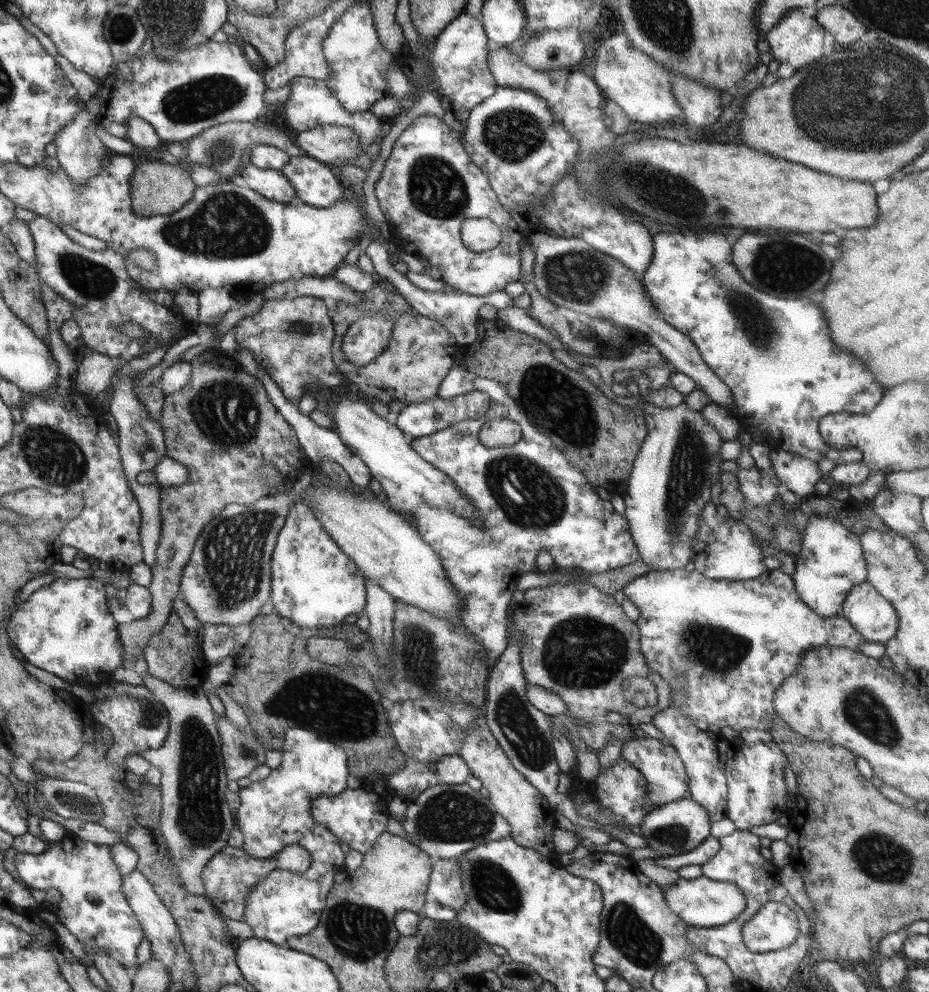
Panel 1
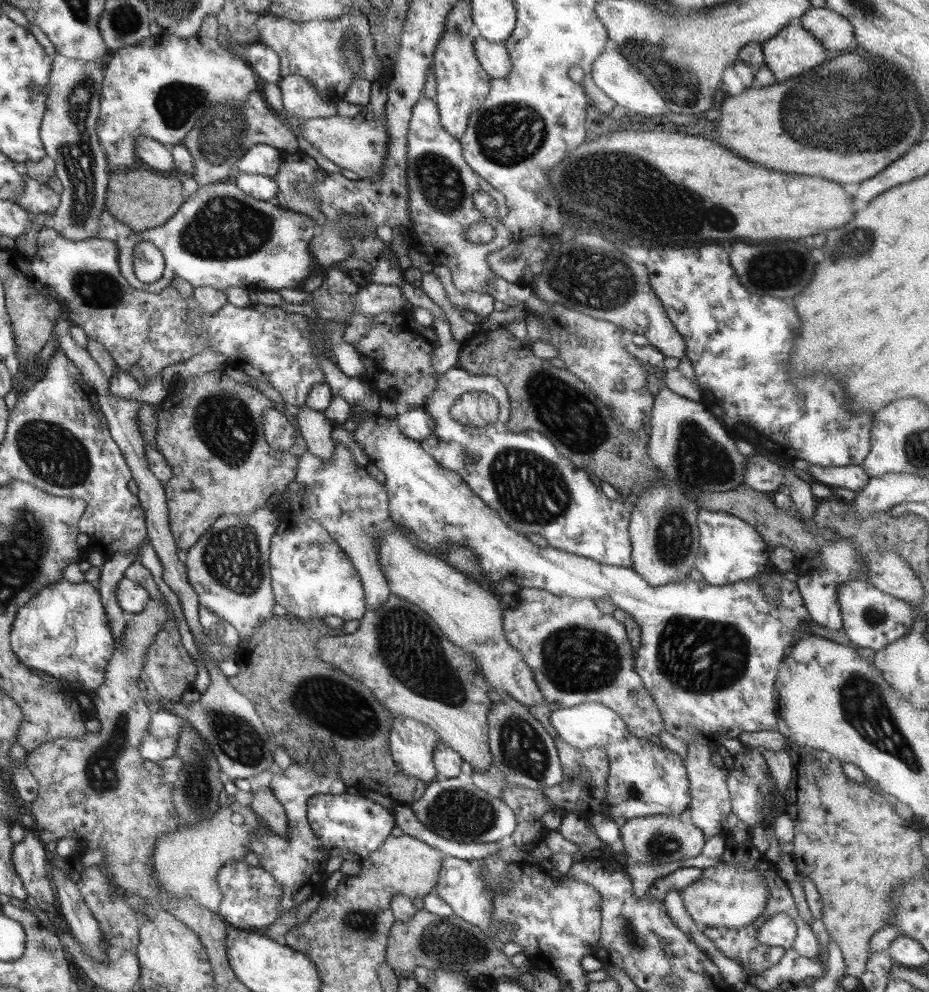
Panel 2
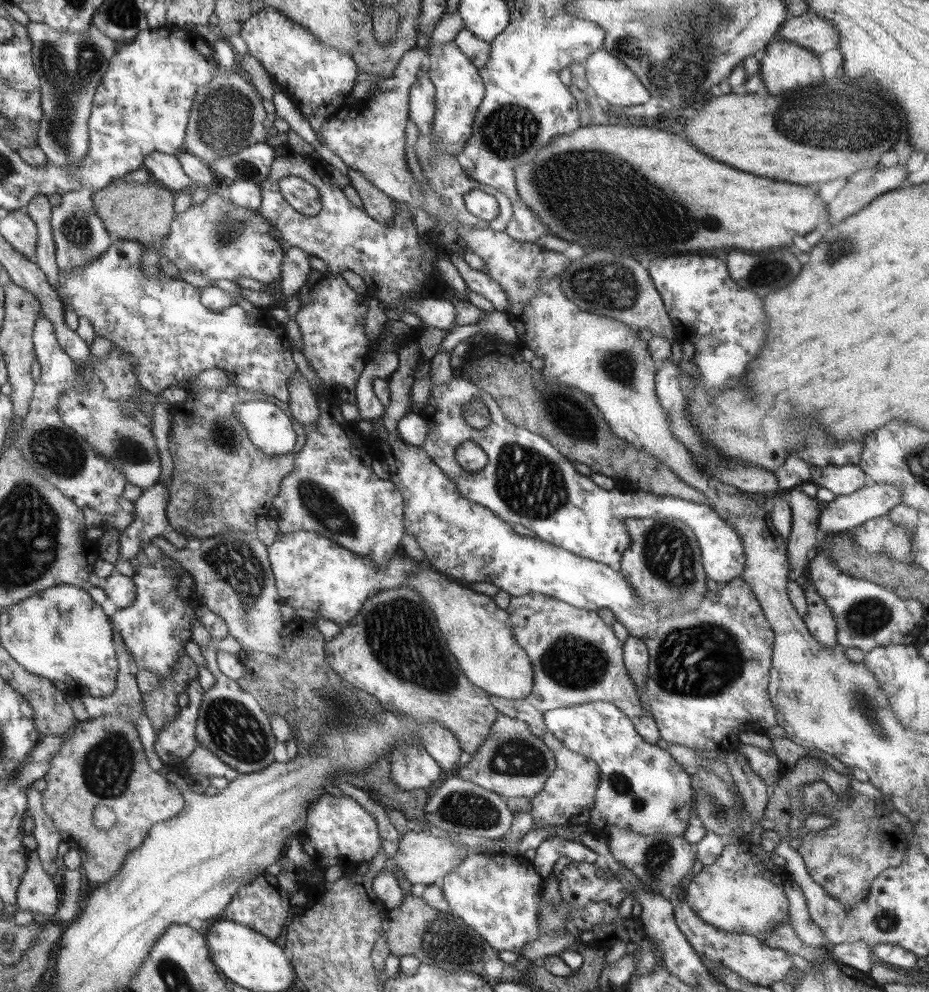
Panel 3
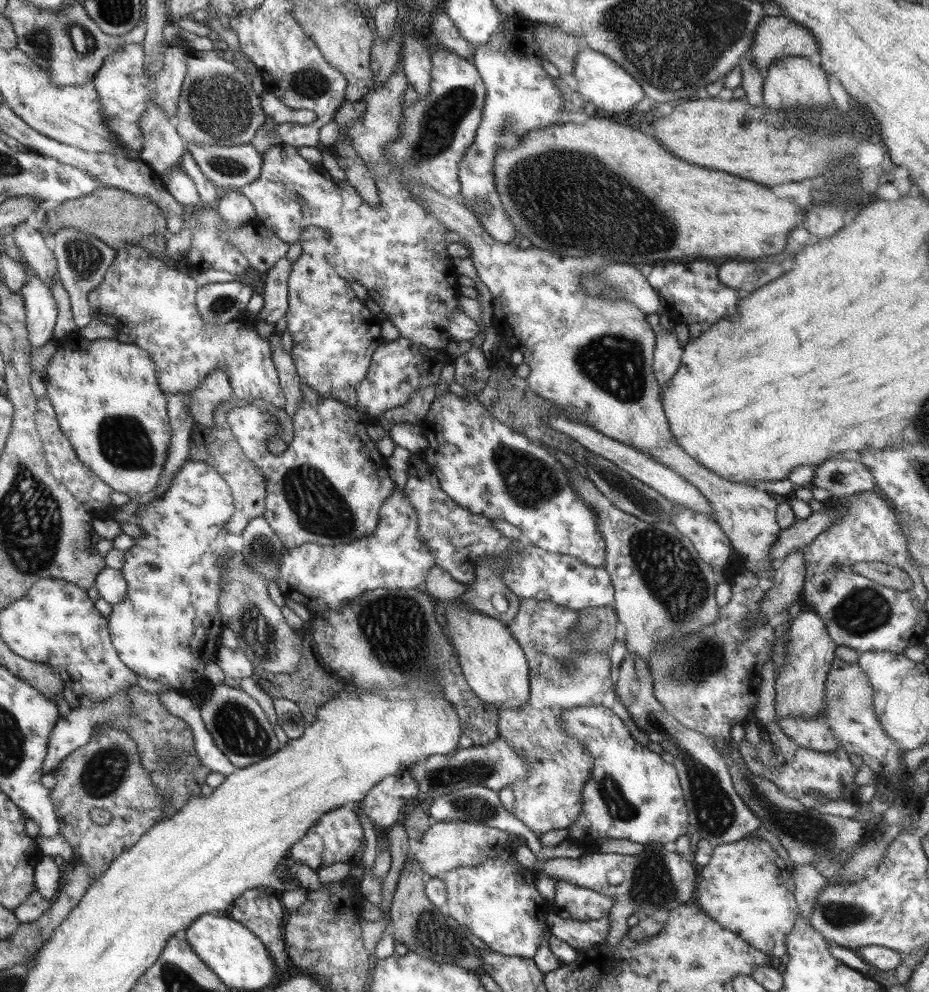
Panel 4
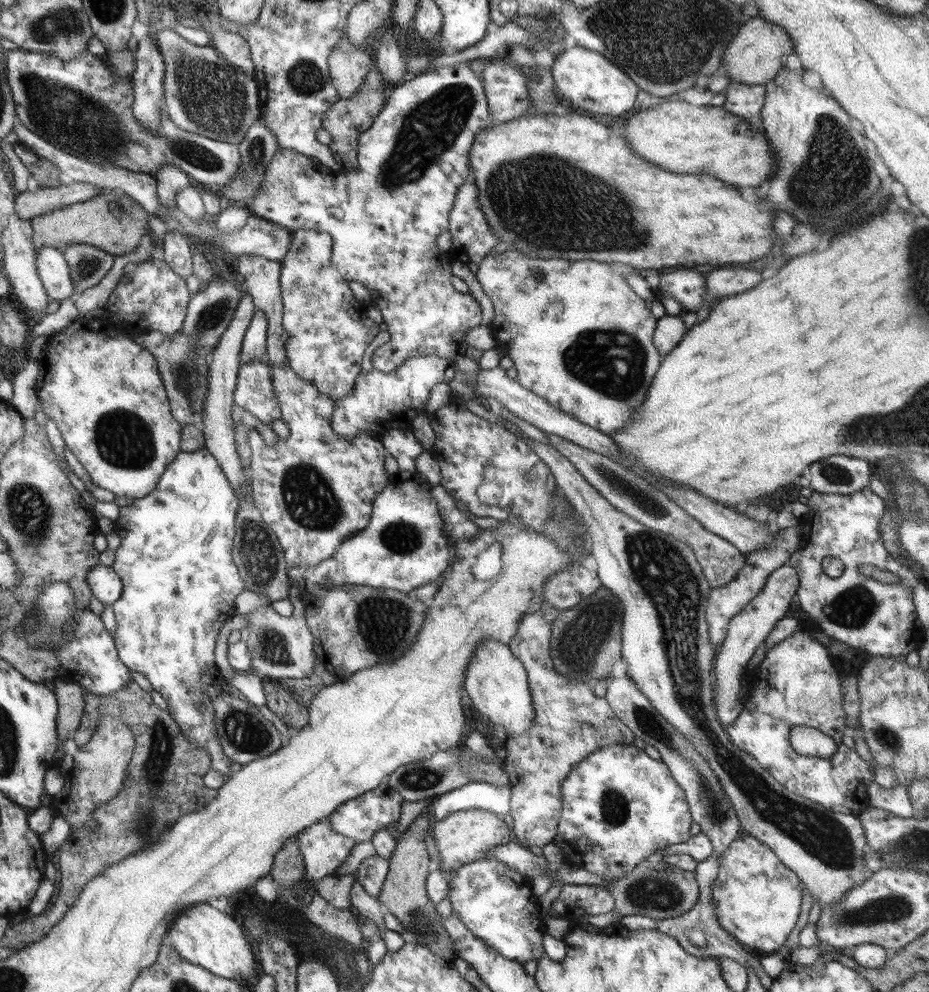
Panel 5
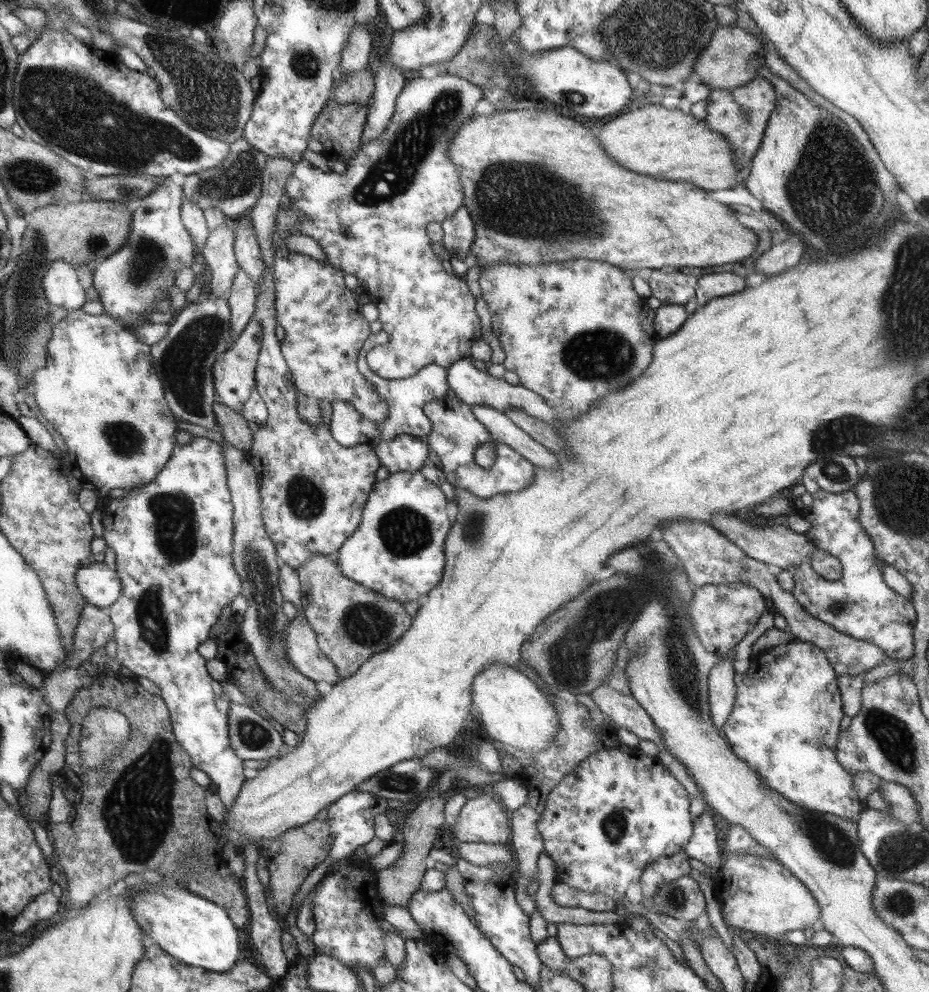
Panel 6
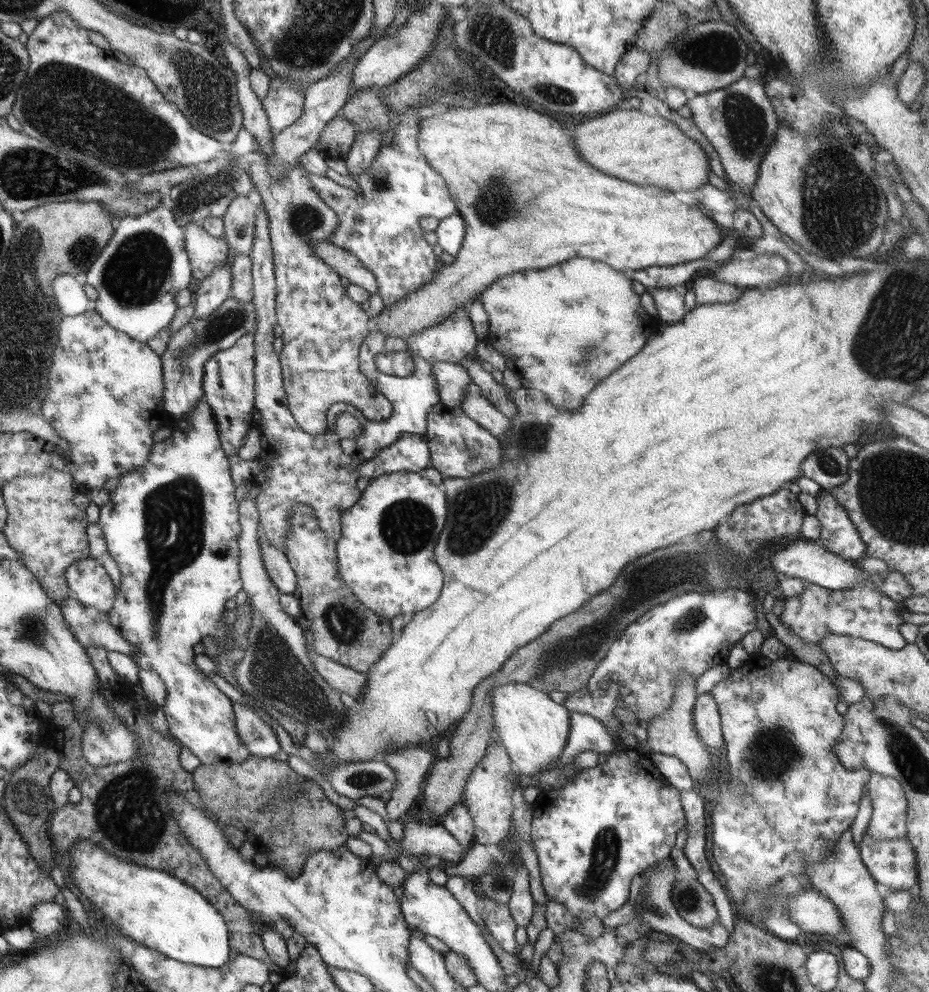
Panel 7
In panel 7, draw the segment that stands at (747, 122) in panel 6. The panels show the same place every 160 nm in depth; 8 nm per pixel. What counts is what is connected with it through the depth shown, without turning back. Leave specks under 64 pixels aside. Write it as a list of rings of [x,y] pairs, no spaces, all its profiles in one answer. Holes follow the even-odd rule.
[[[746,77],[721,89],[706,94],[693,94],[687,100],[692,122],[718,151],[720,161],[726,173],[730,192],[720,190],[711,183],[704,183],[697,190],[702,192],[702,208],[716,214],[734,214],[738,209],[750,210],[750,191],[758,180],[758,169],[768,153],[768,147],[774,143],[778,124],[771,100],[766,96],[762,81],[752,81]]]

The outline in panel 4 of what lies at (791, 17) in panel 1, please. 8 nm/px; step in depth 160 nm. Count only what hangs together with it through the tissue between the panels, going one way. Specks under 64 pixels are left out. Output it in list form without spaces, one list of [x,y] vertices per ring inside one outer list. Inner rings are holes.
[[[786,56],[779,58],[764,70],[763,106],[769,110],[809,110],[834,103],[828,91],[829,76],[821,66],[814,67],[807,57]]]

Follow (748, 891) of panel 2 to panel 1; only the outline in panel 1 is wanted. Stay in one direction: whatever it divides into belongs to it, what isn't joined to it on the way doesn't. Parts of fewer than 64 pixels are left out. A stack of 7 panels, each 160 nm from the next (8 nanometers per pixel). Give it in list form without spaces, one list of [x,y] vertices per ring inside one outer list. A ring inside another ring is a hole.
[[[704,875],[694,880],[680,877],[674,885],[664,887],[662,893],[673,913],[678,914],[689,925],[704,928],[724,926],[744,912],[747,908],[747,896],[736,884],[716,881]]]

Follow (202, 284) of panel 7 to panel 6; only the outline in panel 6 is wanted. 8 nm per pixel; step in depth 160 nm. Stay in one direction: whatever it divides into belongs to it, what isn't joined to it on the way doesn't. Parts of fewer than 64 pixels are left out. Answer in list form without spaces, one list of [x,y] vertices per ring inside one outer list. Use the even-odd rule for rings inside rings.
[[[233,221],[212,230],[200,253],[210,268],[210,293],[213,298],[225,297],[231,290],[240,266],[233,249],[235,229]]]

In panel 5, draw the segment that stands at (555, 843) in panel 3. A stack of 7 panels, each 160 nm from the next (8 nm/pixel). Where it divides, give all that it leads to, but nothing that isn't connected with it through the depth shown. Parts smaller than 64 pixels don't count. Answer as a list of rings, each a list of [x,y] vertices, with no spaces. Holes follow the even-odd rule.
[[[470,781],[467,785],[434,798],[432,814],[436,821],[440,821],[456,811],[484,809],[508,819],[511,796],[510,785],[494,786],[489,782]]]

